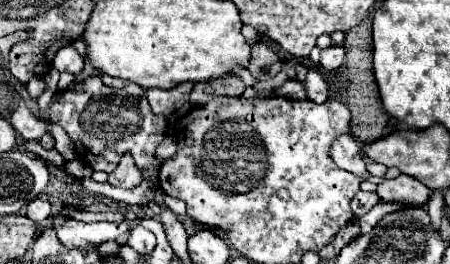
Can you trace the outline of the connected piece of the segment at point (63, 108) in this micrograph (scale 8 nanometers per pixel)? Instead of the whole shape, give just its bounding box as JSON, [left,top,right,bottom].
[47,77,167,173]

